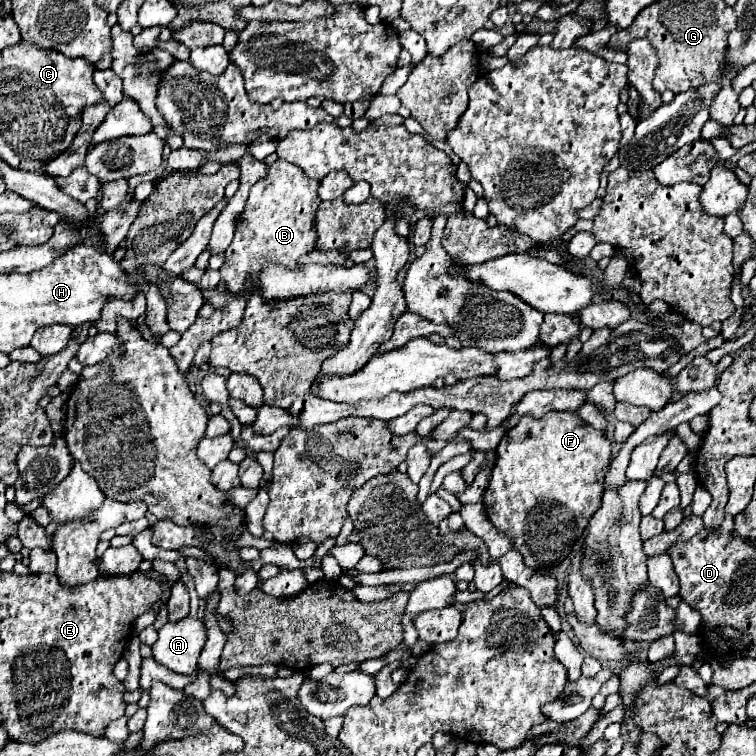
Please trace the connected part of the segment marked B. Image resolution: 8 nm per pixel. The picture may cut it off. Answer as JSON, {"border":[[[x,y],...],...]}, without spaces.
{"border":[[[276,160],[274,164],[268,166],[266,178],[262,178],[258,184],[252,186],[248,204],[236,220],[234,240],[228,246],[228,250],[224,252],[226,262],[220,268],[220,276],[226,282],[228,290],[240,292],[240,288],[244,288],[244,284],[248,284],[248,280],[256,280],[260,268],[264,268],[264,264],[268,264],[268,262],[282,262],[288,268],[296,268],[298,258],[316,248],[316,224],[314,224],[314,220],[316,220],[316,210],[322,202],[318,198],[318,186],[320,186],[320,182],[304,176],[304,172],[300,172],[294,164],[288,164],[284,160]]]}

